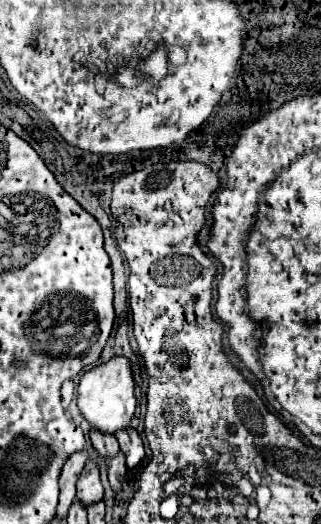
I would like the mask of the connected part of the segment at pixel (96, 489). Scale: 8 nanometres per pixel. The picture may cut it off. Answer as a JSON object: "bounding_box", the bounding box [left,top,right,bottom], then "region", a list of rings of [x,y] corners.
{"bounding_box":[75,462,103,508],"region":[[[87,462],[79,480],[77,480],[77,496],[75,496],[83,508],[89,508],[91,504],[97,504],[103,498],[103,486],[99,480],[99,470],[95,462]]]}

